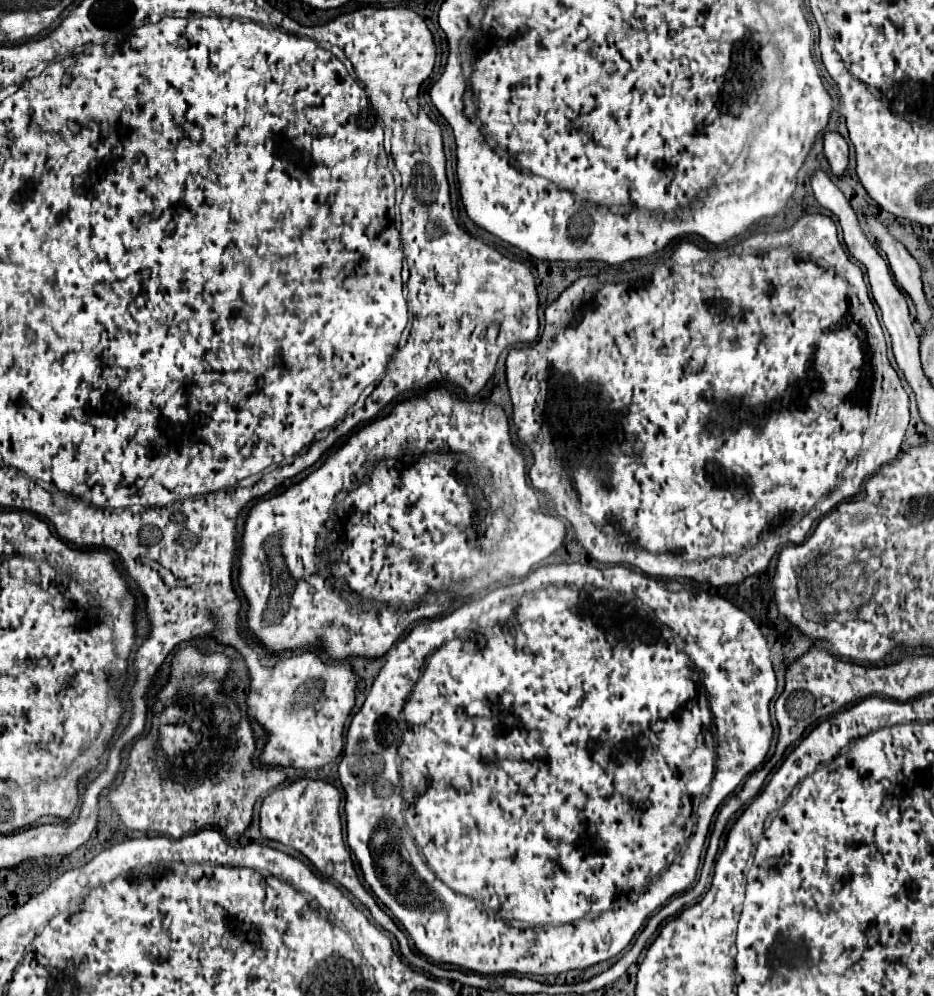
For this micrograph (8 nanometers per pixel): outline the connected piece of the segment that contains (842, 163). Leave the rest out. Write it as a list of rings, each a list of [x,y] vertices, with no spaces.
[[[824,133],[824,155],[836,177],[842,177],[848,167],[848,143],[838,133]]]

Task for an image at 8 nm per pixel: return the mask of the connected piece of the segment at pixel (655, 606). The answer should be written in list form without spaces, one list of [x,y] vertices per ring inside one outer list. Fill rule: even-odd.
[[[558,517],[558,519],[562,519],[562,523],[564,523],[564,525],[566,525],[566,539],[564,539],[564,545],[562,545],[562,547],[560,547],[560,549],[556,549],[556,551],[554,551],[554,553],[552,553],[552,555],[550,555],[550,557],[546,557],[546,559],[544,559],[544,561],[540,561],[540,563],[538,563],[538,565],[534,565],[534,567],[532,567],[532,569],[530,569],[530,573],[528,573],[528,575],[526,575],[526,577],[522,577],[522,579],[510,579],[510,581],[508,581],[508,583],[504,583],[504,585],[502,585],[502,583],[492,583],[492,579],[490,579],[490,581],[488,581],[488,573],[484,573],[484,571],[482,571],[482,573],[480,573],[480,575],[478,575],[478,577],[473,577],[473,578],[472,578],[472,581],[470,581],[470,583],[467,583],[467,584],[466,584],[466,585],[470,585],[470,588],[472,588],[472,590],[478,590],[478,591],[477,591],[477,593],[476,593],[476,594],[475,594],[475,595],[473,595],[473,596],[472,596],[472,597],[471,597],[471,598],[470,598],[470,599],[469,599],[469,600],[473,600],[473,601],[469,601],[469,600],[468,600],[468,603],[464,603],[464,605],[462,605],[462,607],[458,607],[458,609],[456,609],[456,611],[452,611],[452,613],[450,613],[450,615],[446,615],[446,617],[442,617],[442,619],[434,619],[434,621],[428,621],[428,623],[420,623],[420,625],[416,625],[416,627],[414,627],[414,629],[412,629],[412,631],[410,631],[410,633],[408,633],[408,635],[406,635],[406,637],[404,637],[404,639],[400,639],[400,641],[398,641],[398,643],[396,643],[396,647],[394,647],[394,649],[390,649],[390,651],[388,651],[388,655],[386,655],[386,663],[384,663],[384,667],[382,667],[382,669],[380,669],[380,673],[378,673],[378,677],[376,677],[376,679],[374,679],[374,683],[372,683],[372,689],[370,689],[370,693],[368,693],[368,697],[366,697],[366,701],[364,701],[364,705],[362,705],[362,709],[360,709],[360,711],[358,711],[358,713],[356,713],[356,715],[354,715],[354,719],[352,719],[352,723],[350,723],[350,729],[348,729],[348,735],[346,735],[346,745],[344,745],[344,753],[342,753],[342,761],[340,761],[340,767],[338,767],[338,773],[340,773],[340,781],[342,781],[342,787],[344,787],[344,791],[346,791],[346,805],[344,805],[344,811],[346,811],[346,833],[348,833],[348,845],[350,845],[350,849],[352,849],[352,851],[354,851],[354,855],[356,855],[356,859],[358,859],[358,863],[360,863],[360,869],[362,869],[362,873],[364,873],[364,881],[366,881],[366,883],[368,883],[368,885],[370,885],[370,889],[372,889],[372,893],[374,893],[374,895],[376,895],[376,897],[378,897],[378,901],[380,901],[380,903],[384,903],[384,905],[386,905],[386,907],[388,907],[388,909],[390,909],[390,911],[392,911],[392,915],[394,915],[394,917],[396,917],[396,919],[398,919],[398,923],[400,923],[400,925],[402,925],[402,927],[404,927],[404,929],[406,929],[406,931],[408,931],[408,935],[410,935],[410,937],[412,937],[412,939],[414,939],[414,945],[416,945],[416,949],[418,949],[418,951],[420,951],[420,953],[422,953],[422,955],[426,955],[426,957],[428,957],[428,959],[432,959],[432,961],[436,961],[436,963],[450,963],[450,965],[458,965],[458,967],[464,967],[464,969],[466,969],[466,971],[472,971],[472,973],[480,973],[480,975],[508,975],[508,973],[516,973],[516,975],[558,975],[558,973],[566,973],[566,971],[572,971],[572,969],[586,969],[586,967],[590,967],[590,965],[596,965],[596,961],[608,961],[608,959],[614,959],[614,957],[616,957],[616,955],[620,955],[620,953],[622,953],[622,951],[624,951],[624,949],[626,949],[626,947],[628,947],[628,945],[630,945],[630,941],[632,941],[632,937],[634,937],[634,935],[636,935],[636,933],[638,933],[638,929],[640,929],[640,927],[642,927],[642,925],[644,925],[644,921],[646,921],[646,919],[648,919],[648,917],[650,917],[650,915],[652,915],[652,913],[654,913],[654,911],[656,911],[656,909],[660,909],[660,907],[662,907],[662,905],[666,905],[666,903],[668,903],[668,901],[670,901],[670,899],[672,899],[672,897],[676,897],[676,895],[680,895],[680,893],[684,893],[684,891],[686,891],[686,889],[688,889],[688,887],[690,887],[690,885],[692,885],[692,881],[694,881],[694,879],[696,879],[696,871],[698,871],[698,863],[700,863],[700,853],[702,853],[702,847],[704,847],[704,841],[706,841],[706,835],[708,835],[708,827],[710,827],[710,823],[712,823],[712,815],[714,815],[714,811],[716,811],[716,809],[718,809],[718,805],[720,805],[720,803],[722,803],[722,801],[724,801],[724,799],[726,799],[726,797],[728,797],[728,795],[730,795],[730,793],[734,793],[734,791],[736,791],[736,787],[738,787],[738,785],[740,785],[740,783],[742,783],[742,781],[744,781],[744,779],[746,779],[746,777],[748,777],[748,775],[752,775],[752,773],[754,773],[754,771],[756,771],[756,767],[760,767],[760,765],[762,765],[762,761],[764,761],[764,757],[766,757],[766,753],[768,753],[768,749],[770,749],[770,741],[772,741],[772,733],[774,733],[774,729],[773,729],[773,726],[772,726],[772,723],[770,723],[770,713],[768,713],[768,705],[770,705],[770,699],[772,699],[772,698],[773,698],[773,697],[774,697],[774,695],[775,695],[775,693],[776,693],[776,687],[777,687],[777,681],[776,681],[776,675],[775,675],[775,672],[774,672],[774,669],[772,669],[772,661],[770,661],[770,649],[768,649],[768,643],[766,643],[766,637],[764,637],[764,635],[762,635],[762,633],[760,633],[760,629],[758,629],[758,627],[756,627],[756,623],[754,623],[754,621],[752,621],[752,619],[750,619],[750,617],[748,617],[748,615],[746,615],[746,613],[744,613],[744,611],[742,611],[742,609],[738,609],[738,607],[736,607],[736,605],[732,605],[732,603],[730,603],[730,601],[728,601],[728,599],[724,599],[724,597],[720,597],[720,595],[710,595],[710,593],[704,593],[704,591],[702,591],[702,593],[688,593],[688,589],[686,589],[686,587],[680,587],[680,583],[664,583],[664,581],[662,581],[662,579],[654,579],[654,577],[650,577],[650,575],[646,575],[646,573],[640,573],[640,571],[634,571],[634,569],[630,569],[630,567],[624,567],[624,565],[614,565],[614,567],[608,567],[608,569],[603,569],[603,567],[606,567],[606,566],[611,566],[611,565],[610,565],[610,564],[606,564],[606,563],[600,563],[600,562],[599,562],[599,561],[597,561],[597,560],[596,560],[596,559],[594,559],[594,558],[592,558],[592,557],[590,557],[590,555],[589,555],[589,554],[588,554],[588,563],[587,563],[587,551],[586,551],[586,550],[585,550],[585,549],[584,549],[584,547],[583,547],[583,546],[582,546],[582,544],[581,544],[581,543],[580,543],[580,542],[579,542],[579,541],[578,541],[578,540],[577,540],[577,539],[576,539],[576,535],[575,535],[575,532],[574,532],[574,530],[573,530],[573,527],[572,527],[572,525],[570,525],[570,521],[566,521],[566,519],[564,519],[564,517]],[[384,801],[388,801],[388,805],[390,805],[390,807],[392,807],[392,813],[394,813],[394,815],[396,815],[396,817],[398,817],[398,819],[396,819],[396,821],[394,821],[394,823],[396,823],[396,825],[398,825],[398,831],[388,831],[388,829],[390,829],[390,827],[382,827],[382,815],[384,815]],[[556,925],[558,925],[558,927],[560,927],[560,925],[562,925],[562,927],[566,927],[566,929],[562,929],[562,931],[550,931],[550,927],[556,927]]]

